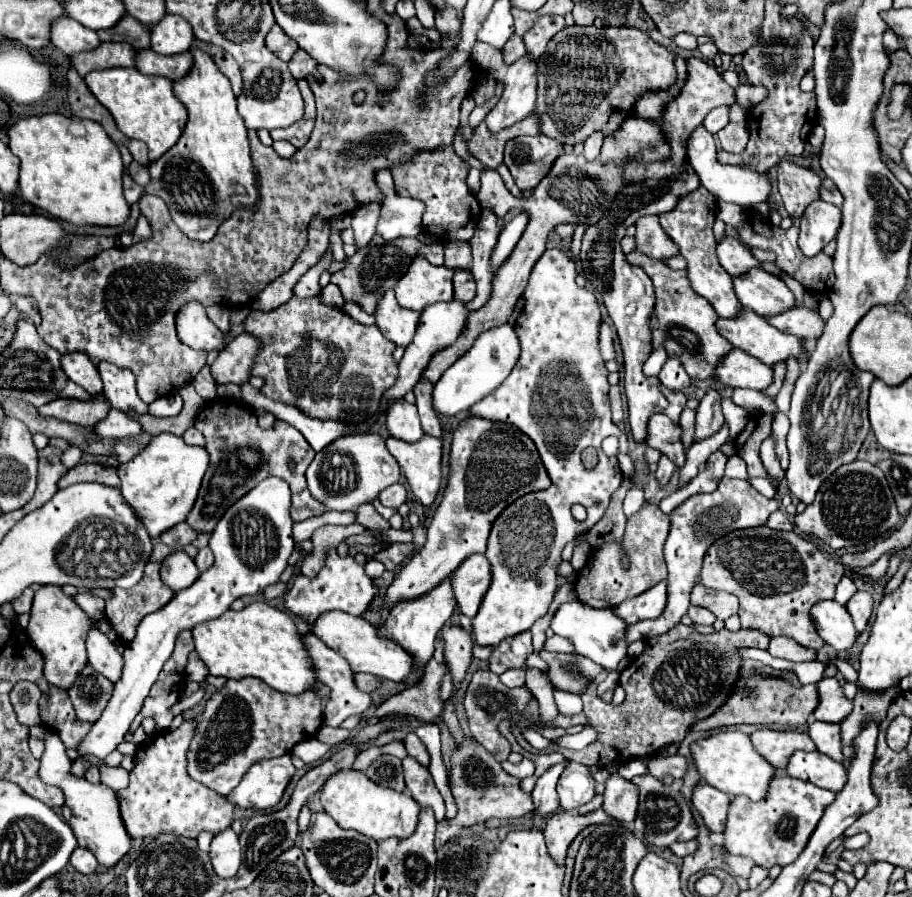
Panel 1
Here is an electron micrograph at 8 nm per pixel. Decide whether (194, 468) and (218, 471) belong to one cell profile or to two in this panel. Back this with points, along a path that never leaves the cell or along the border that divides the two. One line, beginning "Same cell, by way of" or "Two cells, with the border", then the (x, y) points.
Two cells, with the border (186, 521), (189, 512), (191, 512), (198, 498), (205, 472), (209, 467), (209, 453), (205, 447)

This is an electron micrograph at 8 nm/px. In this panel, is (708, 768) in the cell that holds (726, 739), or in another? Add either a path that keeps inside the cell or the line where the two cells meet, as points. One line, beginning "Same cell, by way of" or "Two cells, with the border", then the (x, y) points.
Same cell, by way of (715, 754)

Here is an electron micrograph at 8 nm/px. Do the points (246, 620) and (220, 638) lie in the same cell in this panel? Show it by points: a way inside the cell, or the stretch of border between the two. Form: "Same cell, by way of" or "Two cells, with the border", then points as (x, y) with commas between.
Same cell, by way of (233, 630)

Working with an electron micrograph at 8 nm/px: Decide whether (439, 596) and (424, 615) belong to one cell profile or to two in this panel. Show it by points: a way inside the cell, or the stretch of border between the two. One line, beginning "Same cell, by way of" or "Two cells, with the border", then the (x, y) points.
Same cell, by way of (429, 616)

